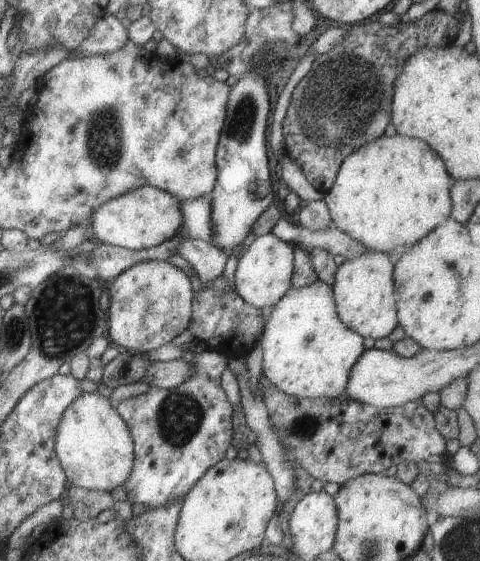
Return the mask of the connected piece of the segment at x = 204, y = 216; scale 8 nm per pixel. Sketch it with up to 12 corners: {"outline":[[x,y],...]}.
{"outline":[[209,196],[180,202],[181,230],[213,244]]}

